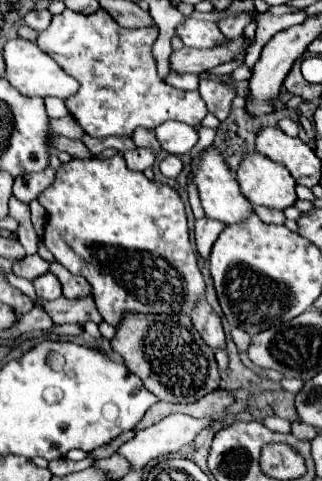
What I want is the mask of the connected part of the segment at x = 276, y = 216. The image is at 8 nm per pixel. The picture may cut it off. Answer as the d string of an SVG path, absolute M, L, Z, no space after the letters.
M255 208L255 214L265 222L265 224L285 224L285 214L281 210L267 210L267 208Z

